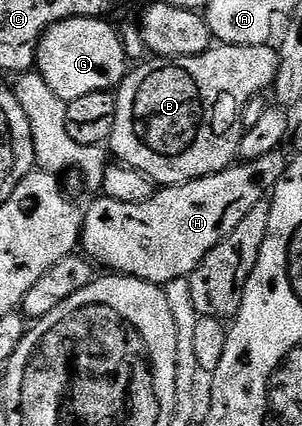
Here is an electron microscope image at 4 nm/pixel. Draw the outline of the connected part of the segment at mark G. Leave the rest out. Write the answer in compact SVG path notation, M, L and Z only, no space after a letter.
M69 18L53 22L38 42L36 70L48 80L48 88L66 103L88 96L88 92L117 91L128 73L121 33L102 18Z

